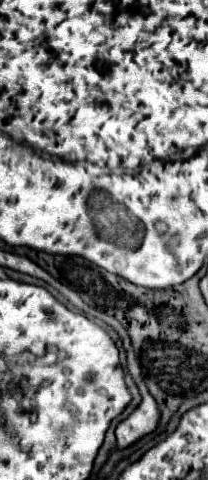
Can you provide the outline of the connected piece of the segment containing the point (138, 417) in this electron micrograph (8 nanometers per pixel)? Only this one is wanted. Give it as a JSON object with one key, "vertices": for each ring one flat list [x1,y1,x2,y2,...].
{"vertices":[[142,394,142,404,116,428,118,450,132,446,136,440,152,434,160,424,160,408,152,394]]}

